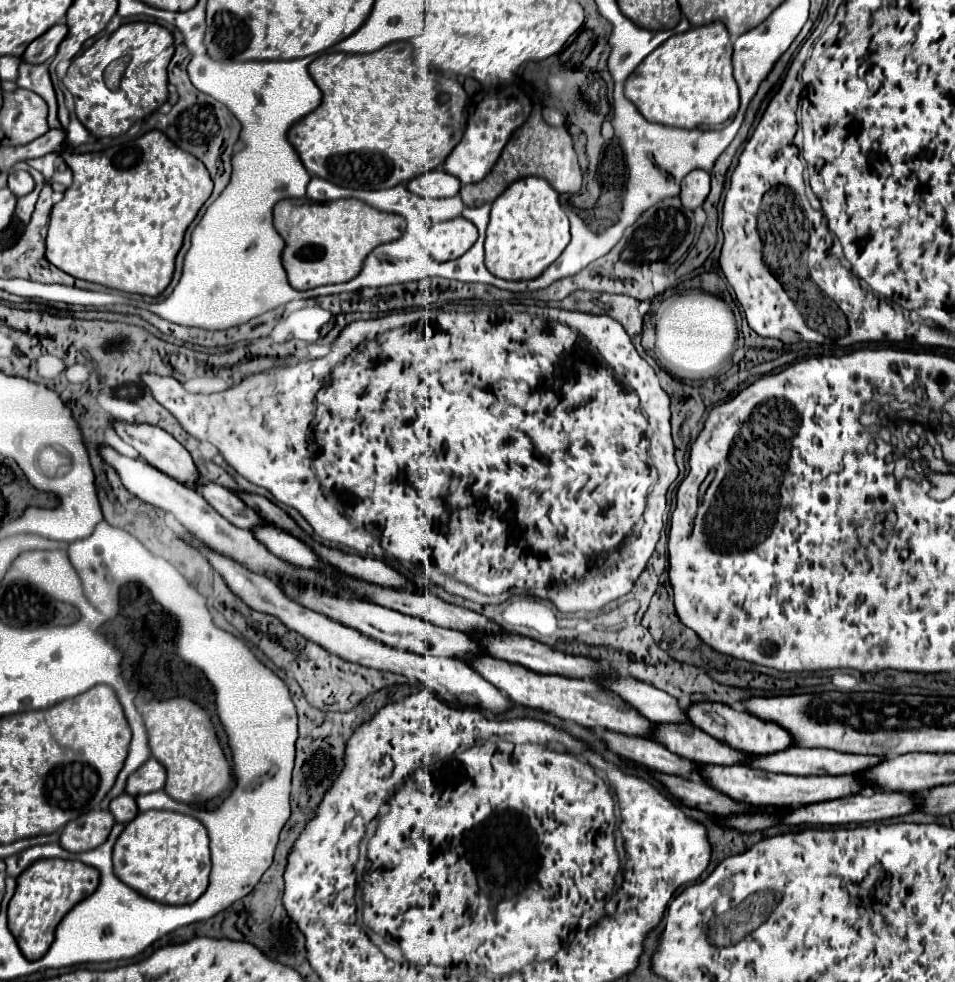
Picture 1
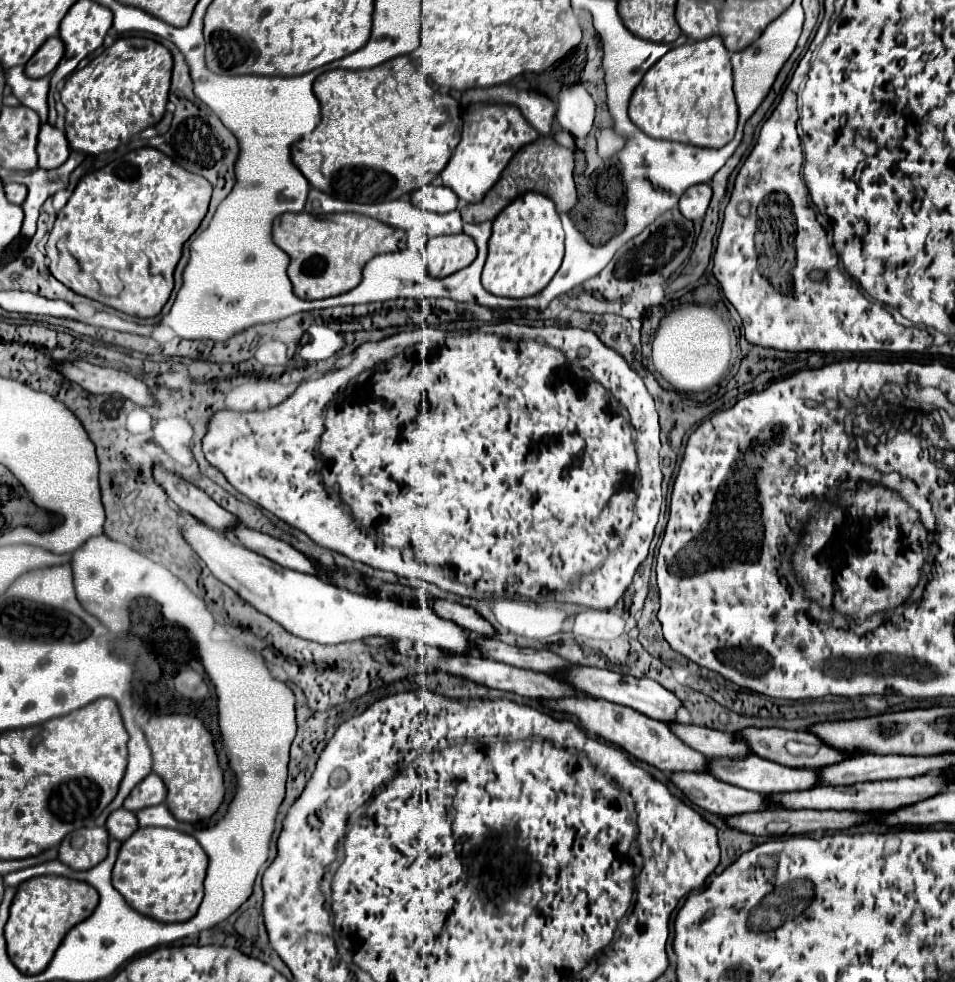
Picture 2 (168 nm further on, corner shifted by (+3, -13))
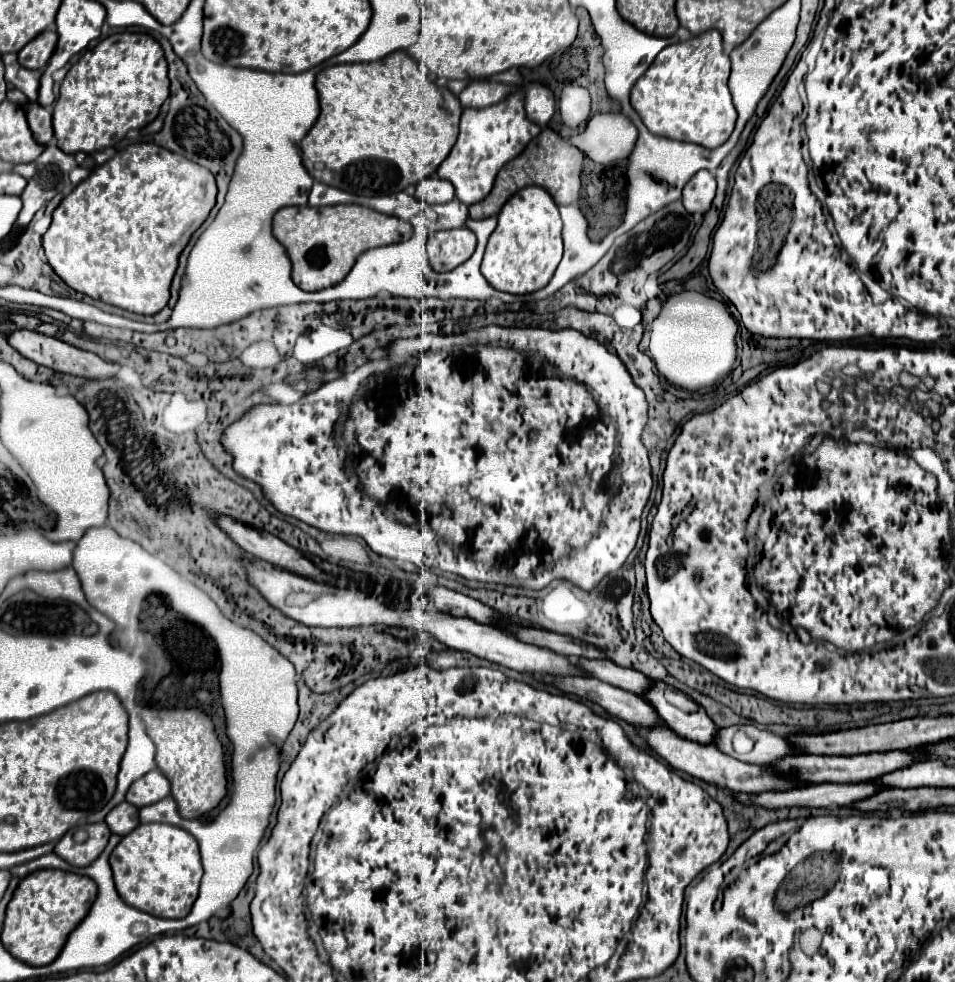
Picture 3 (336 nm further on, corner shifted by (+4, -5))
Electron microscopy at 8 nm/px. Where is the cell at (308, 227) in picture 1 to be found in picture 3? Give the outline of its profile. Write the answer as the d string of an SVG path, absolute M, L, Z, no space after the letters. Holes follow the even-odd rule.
M362 205L332 207L284 207L274 215L274 237L286 247L292 259L292 279L304 291L320 291L340 283L356 259L374 247L400 243L412 237L412 225Z

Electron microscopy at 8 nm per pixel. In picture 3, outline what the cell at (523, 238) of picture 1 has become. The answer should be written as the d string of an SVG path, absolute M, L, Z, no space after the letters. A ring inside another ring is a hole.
M526 187L514 193L498 213L498 227L490 235L482 275L504 293L526 295L548 285L562 259L562 219L554 199L542 187Z

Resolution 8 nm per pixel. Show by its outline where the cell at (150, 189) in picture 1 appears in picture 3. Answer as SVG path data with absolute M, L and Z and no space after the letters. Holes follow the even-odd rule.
M154 143L130 145L96 167L54 209L52 225L42 237L46 259L68 287L130 313L156 315L168 305L178 257L194 231L208 219L216 193L214 175L206 167Z

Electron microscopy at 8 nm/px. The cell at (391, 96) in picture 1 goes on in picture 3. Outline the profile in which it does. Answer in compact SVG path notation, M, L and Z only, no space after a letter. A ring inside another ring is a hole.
M396 51L396 53L388 55L388 63L386 61L376 61L376 63L344 63L344 65L334 65L334 67L322 69L318 73L318 77L316 77L316 91L320 93L320 117L314 123L314 127L308 131L308 135L300 141L304 165L306 165L308 173L316 181L322 181L326 185L334 185L334 187L344 189L348 193L374 197L374 195L390 195L390 193L404 191L408 185L418 185L424 177L430 177L432 173L436 173L438 165L446 159L446 155L450 153L450 149L454 147L454 143L458 139L458 123L460 123L460 113L462 113L460 101L446 87L438 87L436 83L432 83L428 79L428 71L422 69L418 65L418 61L414 57L410 57L406 51Z

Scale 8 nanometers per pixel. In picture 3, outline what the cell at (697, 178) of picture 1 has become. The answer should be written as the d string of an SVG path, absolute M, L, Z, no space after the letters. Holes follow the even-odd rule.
M698 171L682 193L682 203L688 213L706 213L716 195L716 179L710 171Z

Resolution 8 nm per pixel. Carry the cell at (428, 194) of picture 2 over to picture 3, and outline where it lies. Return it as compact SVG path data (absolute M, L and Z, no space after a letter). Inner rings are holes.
M426 177L416 187L416 197L426 203L448 203L454 199L454 187L450 181L438 177Z

